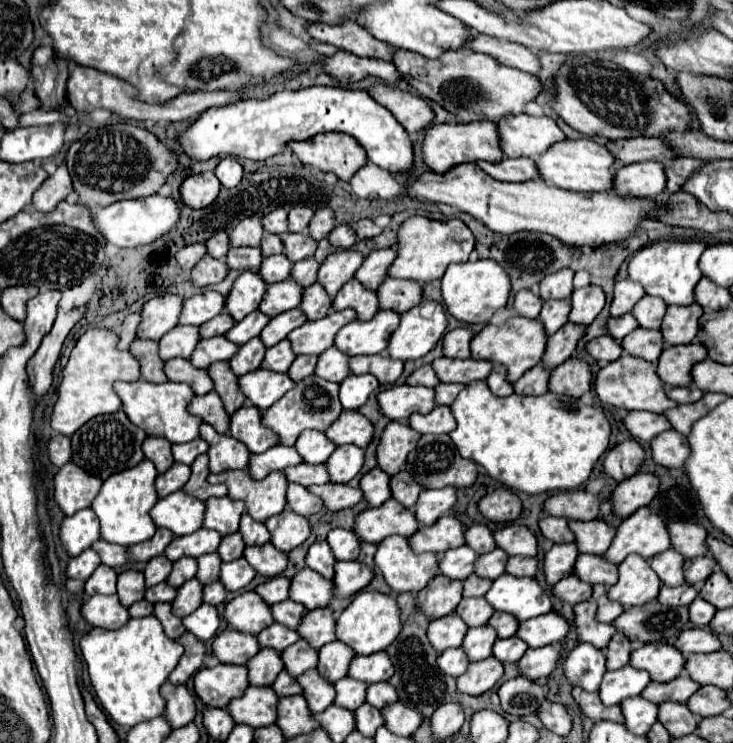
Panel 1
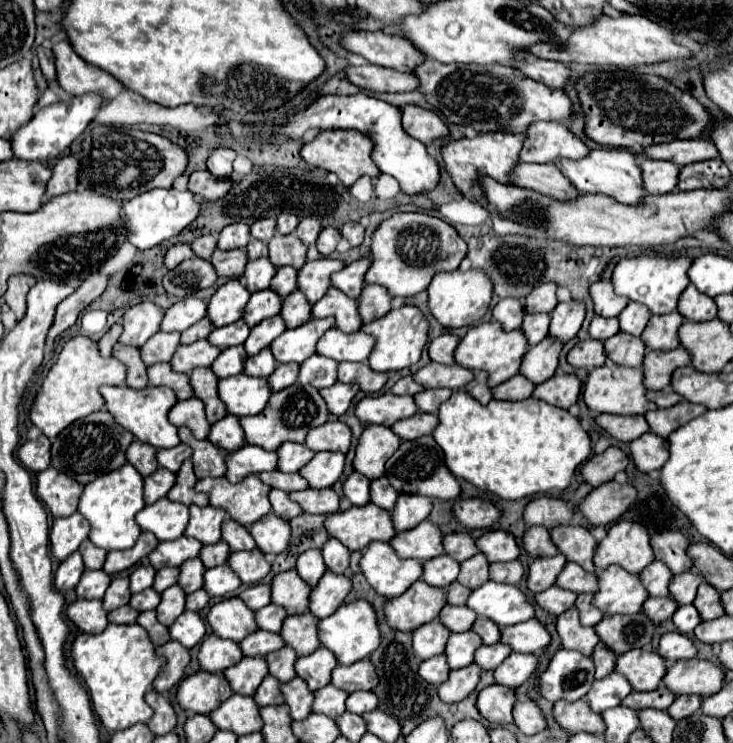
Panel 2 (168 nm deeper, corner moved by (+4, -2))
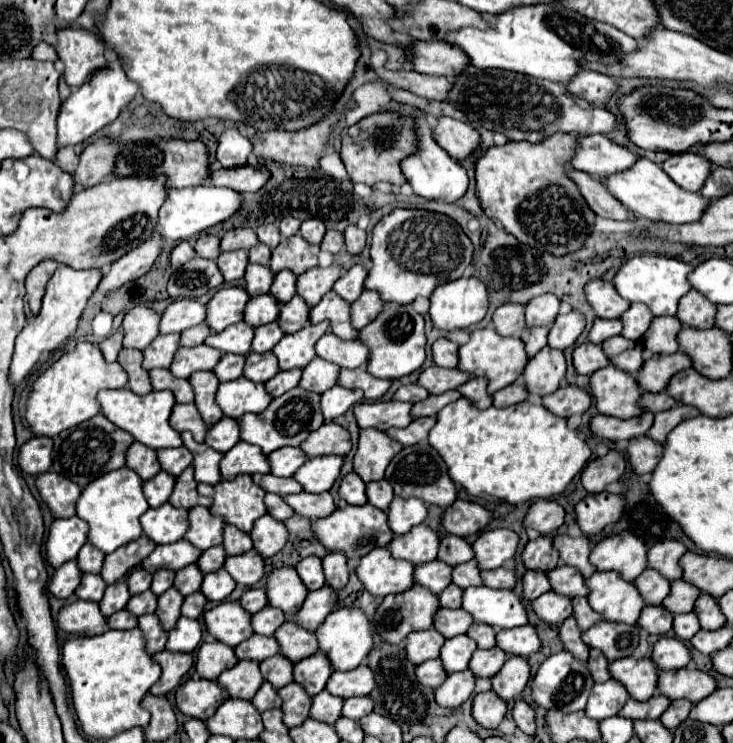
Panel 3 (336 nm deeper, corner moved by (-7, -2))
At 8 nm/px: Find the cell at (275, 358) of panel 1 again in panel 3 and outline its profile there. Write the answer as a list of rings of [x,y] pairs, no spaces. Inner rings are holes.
[[[272,351],[260,355],[260,353],[248,353],[244,377],[252,379],[254,383],[266,383],[280,371],[276,355]]]

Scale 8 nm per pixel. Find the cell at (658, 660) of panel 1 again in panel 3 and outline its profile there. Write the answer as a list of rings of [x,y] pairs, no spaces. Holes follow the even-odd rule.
[[[624,657],[610,663],[612,679],[626,685],[630,697],[636,697],[636,701],[648,701],[656,693],[658,673],[660,669],[652,659]]]

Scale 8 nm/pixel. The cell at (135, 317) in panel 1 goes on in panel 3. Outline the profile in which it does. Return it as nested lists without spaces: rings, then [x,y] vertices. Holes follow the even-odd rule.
[[[118,329],[112,337],[104,339],[104,341],[98,345],[100,351],[104,353],[104,359],[116,361],[118,353],[120,353],[120,349],[122,349],[122,339],[124,339],[124,329]]]

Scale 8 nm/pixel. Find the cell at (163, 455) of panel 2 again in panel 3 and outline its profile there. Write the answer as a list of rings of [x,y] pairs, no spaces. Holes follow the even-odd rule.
[[[182,445],[182,447],[176,447],[176,449],[162,449],[158,451],[158,461],[162,465],[162,469],[166,473],[172,473],[172,475],[180,475],[190,463],[192,463],[192,453]]]

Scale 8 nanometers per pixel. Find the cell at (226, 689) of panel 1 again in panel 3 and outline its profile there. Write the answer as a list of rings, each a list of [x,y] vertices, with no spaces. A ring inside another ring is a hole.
[[[190,679],[176,691],[176,705],[178,709],[196,719],[210,719],[216,709],[228,701],[228,691],[218,683],[210,679]]]

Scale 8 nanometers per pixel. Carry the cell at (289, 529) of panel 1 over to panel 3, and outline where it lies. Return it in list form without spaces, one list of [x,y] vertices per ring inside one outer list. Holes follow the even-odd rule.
[[[264,515],[260,517],[260,521],[256,521],[250,537],[254,541],[254,549],[262,557],[274,557],[288,543],[288,529],[282,521]]]

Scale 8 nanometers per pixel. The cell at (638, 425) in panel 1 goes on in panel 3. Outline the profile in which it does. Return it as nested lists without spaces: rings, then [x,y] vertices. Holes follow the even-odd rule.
[[[644,411],[640,417],[634,419],[618,419],[618,417],[608,417],[608,415],[596,415],[590,421],[592,433],[596,433],[602,439],[610,441],[620,441],[620,439],[634,439],[640,435],[646,435],[648,429],[654,423],[654,413]]]

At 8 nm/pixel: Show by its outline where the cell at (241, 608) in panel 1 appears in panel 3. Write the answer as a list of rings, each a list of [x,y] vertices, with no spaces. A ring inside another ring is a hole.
[[[224,601],[218,607],[206,611],[204,623],[214,639],[230,647],[236,647],[254,635],[252,615],[246,613],[238,601]]]

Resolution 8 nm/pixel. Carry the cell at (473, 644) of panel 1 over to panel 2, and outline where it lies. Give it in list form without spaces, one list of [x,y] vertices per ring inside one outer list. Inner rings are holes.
[[[473,631],[451,633],[445,645],[445,657],[447,657],[449,669],[461,669],[473,663],[473,653],[477,647],[481,647],[481,637],[477,637],[477,633]]]

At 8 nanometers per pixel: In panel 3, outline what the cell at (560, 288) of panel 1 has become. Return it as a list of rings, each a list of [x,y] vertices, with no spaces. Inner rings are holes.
[[[552,293],[538,295],[536,299],[526,303],[526,325],[528,327],[552,325],[558,311],[560,311],[560,299],[558,297],[554,297]]]

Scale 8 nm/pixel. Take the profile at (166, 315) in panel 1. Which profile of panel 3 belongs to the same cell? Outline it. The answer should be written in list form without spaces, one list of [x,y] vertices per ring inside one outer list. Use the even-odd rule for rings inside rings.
[[[134,307],[126,313],[122,329],[124,329],[124,347],[134,347],[144,351],[154,337],[160,333],[160,315],[150,307]]]

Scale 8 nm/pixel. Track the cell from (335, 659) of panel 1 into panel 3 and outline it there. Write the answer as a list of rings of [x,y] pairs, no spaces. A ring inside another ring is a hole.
[[[320,651],[320,653],[314,653],[312,657],[306,657],[294,665],[294,681],[304,685],[306,693],[314,697],[326,687],[332,671],[334,669],[332,669],[330,659],[324,657],[324,653]]]

